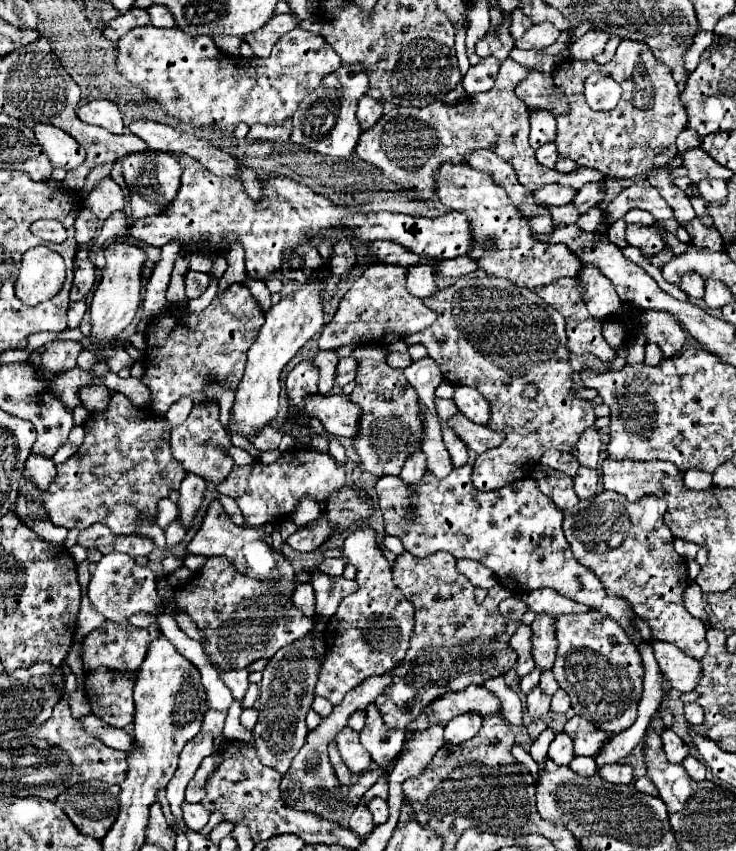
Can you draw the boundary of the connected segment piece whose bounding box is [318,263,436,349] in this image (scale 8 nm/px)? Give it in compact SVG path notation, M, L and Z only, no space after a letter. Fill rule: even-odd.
M374 263L368 265L364 275L354 281L348 293L342 297L334 319L324 327L318 337L318 349L336 349L354 341L386 345L402 339L406 333L422 331L432 325L436 313L424 307L422 299L412 297L406 289L406 267Z

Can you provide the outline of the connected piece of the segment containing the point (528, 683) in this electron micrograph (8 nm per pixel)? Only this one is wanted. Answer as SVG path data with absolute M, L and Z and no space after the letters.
M530 671L528 675L524 675L522 677L522 681L520 681L520 689L522 689L522 693L526 695L528 691L532 691L536 685L538 685L538 681L540 681L540 671Z

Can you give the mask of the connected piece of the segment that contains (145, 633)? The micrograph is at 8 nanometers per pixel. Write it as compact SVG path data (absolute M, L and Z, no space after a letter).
M106 621L82 641L84 667L94 669L94 667L104 665L104 667L110 667L110 669L126 671L126 673L138 673L140 663L144 661L144 653L148 649L148 643L158 635L160 635L160 631L158 631L156 625L150 625L148 629L140 629L140 627L134 627L130 623L110 623L110 621Z

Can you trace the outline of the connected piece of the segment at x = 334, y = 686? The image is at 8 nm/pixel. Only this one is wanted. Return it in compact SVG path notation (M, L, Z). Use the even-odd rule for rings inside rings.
M368 525L352 527L344 541L344 555L348 563L356 567L356 581L360 587L356 593L348 595L340 603L338 613L328 623L328 629L324 635L328 655L320 671L316 695L328 699L332 705L340 705L344 695L352 687L358 687L364 679L372 675L384 675L400 659L404 659L410 645L412 627L414 627L412 603L408 603L404 595L396 591L392 583L390 565L378 547L374 529ZM370 643L396 643L396 651L386 653L386 651L374 649Z

